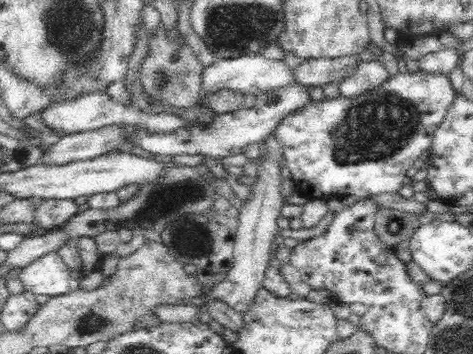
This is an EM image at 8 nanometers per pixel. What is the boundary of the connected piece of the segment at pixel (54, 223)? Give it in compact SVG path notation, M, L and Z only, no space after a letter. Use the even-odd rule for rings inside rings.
M50 198L38 201L36 215L34 215L34 221L32 222L38 224L38 229L42 229L42 232L46 232L65 224L78 211L78 205L72 198Z

